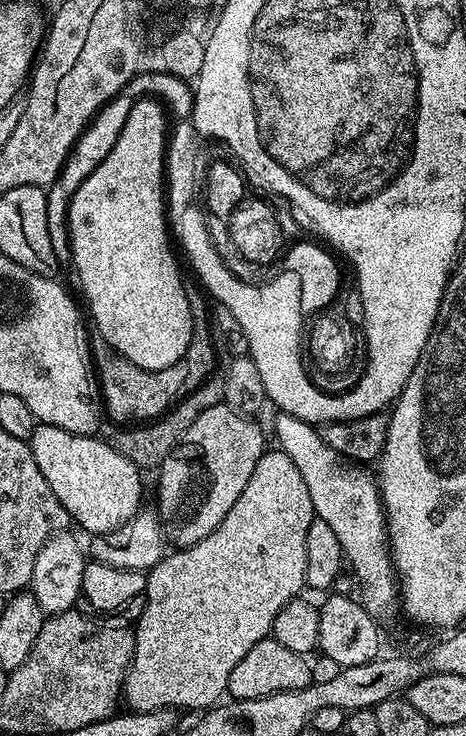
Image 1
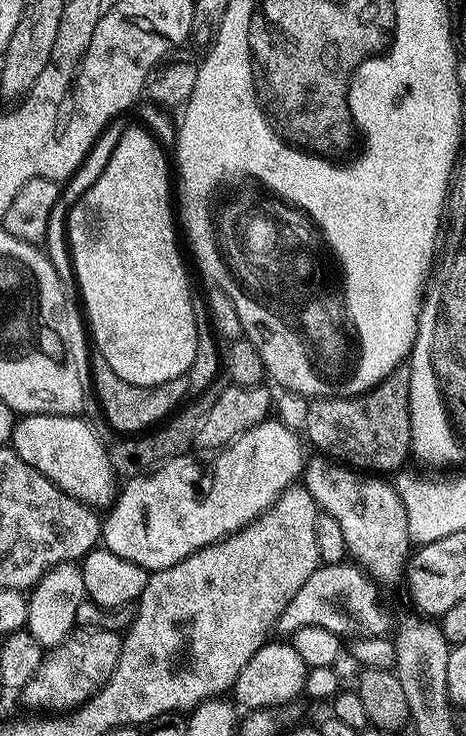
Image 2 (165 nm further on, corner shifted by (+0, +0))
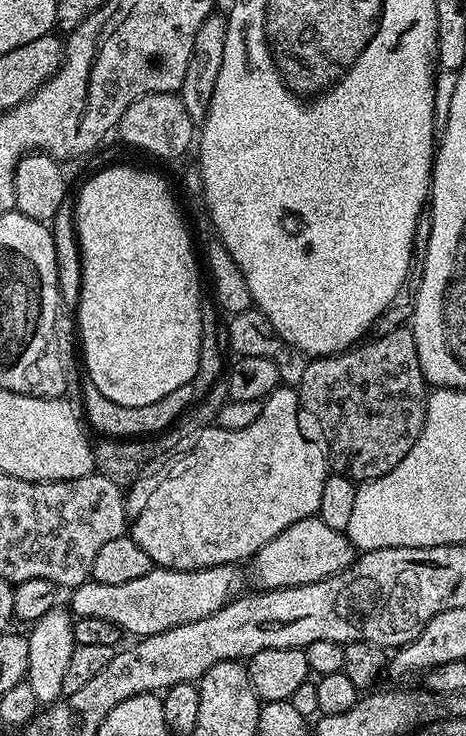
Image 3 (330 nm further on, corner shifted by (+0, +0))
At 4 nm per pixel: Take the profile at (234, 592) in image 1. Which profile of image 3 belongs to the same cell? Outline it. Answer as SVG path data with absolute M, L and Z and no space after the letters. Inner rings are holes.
M311 516L302 522L294 522L294 526L286 526L282 534L259 548L250 561L250 567L261 589L293 588L299 584L325 580L346 570L356 561L357 555L357 548L348 541L345 533L333 530L331 526L326 526L326 522Z

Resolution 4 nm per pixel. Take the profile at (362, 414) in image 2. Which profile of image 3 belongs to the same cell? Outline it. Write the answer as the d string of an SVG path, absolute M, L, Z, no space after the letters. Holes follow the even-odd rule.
M411 327L389 329L385 336L361 342L346 352L309 359L298 383L301 409L307 415L309 412L324 431L331 471L357 482L390 474L410 454L410 446L422 434L428 409L430 385L418 362Z

